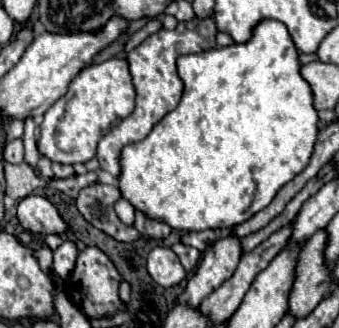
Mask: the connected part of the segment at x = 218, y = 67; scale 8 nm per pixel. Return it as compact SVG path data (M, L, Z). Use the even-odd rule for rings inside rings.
M271 18L257 22L247 42L179 56L177 68L185 82L183 98L141 142L123 148L119 190L137 210L145 210L149 218L165 218L175 230L199 232L207 228L233 228L245 222L243 212L253 202L255 164L269 164L277 154L281 158L287 156L291 180L309 164L319 132L311 86L301 76L299 52L287 26Z

